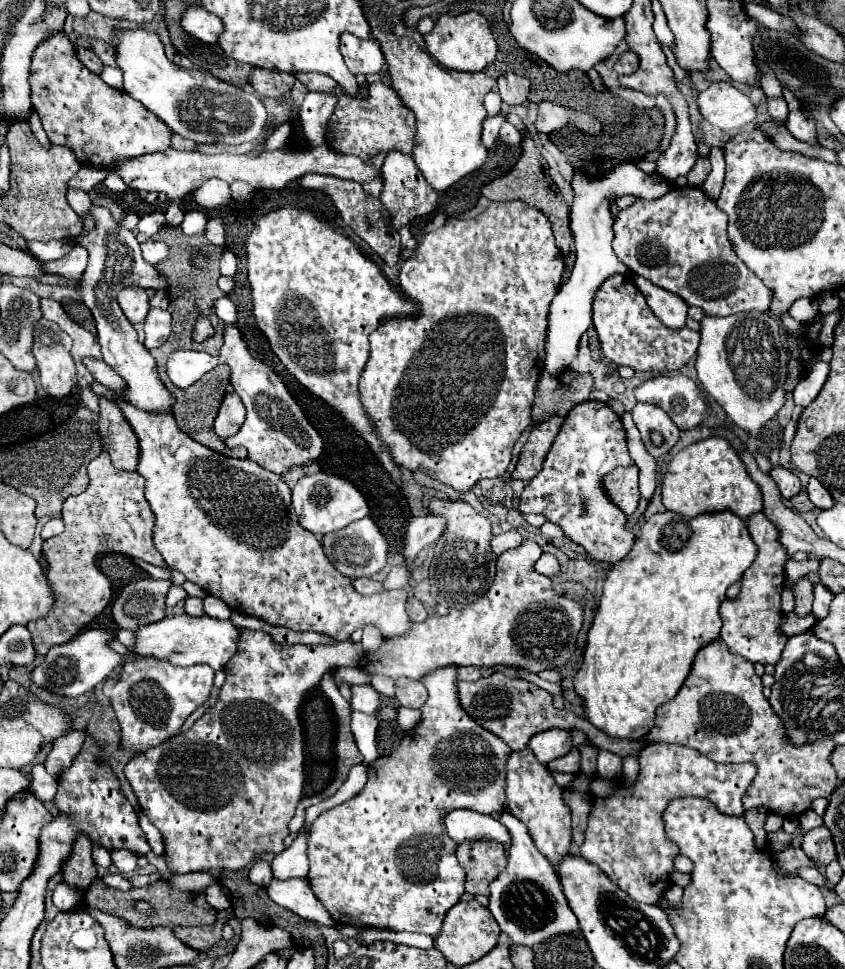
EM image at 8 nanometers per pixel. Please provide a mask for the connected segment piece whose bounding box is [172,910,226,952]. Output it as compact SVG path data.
M220 910L218 912L218 920L214 926L198 926L198 928L172 928L176 938L182 940L184 944L188 944L190 948L196 948L198 952L206 952L210 946L214 946L216 942L220 942L222 938L222 926L226 924L226 912Z

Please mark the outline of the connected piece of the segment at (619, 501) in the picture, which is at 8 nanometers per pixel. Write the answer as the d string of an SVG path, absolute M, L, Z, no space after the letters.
M622 466L614 468L610 474L602 478L602 488L606 496L616 504L620 510L624 510L626 516L634 514L640 502L638 492L638 468L636 466Z

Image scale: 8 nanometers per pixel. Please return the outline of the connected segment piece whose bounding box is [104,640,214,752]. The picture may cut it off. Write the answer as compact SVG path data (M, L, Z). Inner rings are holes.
M112 640L110 648L120 652L126 660L122 670L104 682L104 696L110 700L120 722L120 740L124 748L144 752L166 742L180 730L184 720L210 698L214 670L208 668L208 664L180 668L154 658L134 660L118 640Z

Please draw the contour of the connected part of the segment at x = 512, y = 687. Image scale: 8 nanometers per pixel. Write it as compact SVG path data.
M492 674L486 678L480 678L476 682L458 682L458 694L460 694L460 702L462 708L486 730L490 730L492 734L496 734L498 738L502 738L512 750L524 750L528 746L528 740L544 730L552 730L552 728L560 728L560 730L568 730L568 728L580 728L584 730L590 740L594 740L598 744L598 748L606 748L614 754L618 754L620 758L626 756L638 756L638 752L642 752L644 744L642 742L630 742L630 740L616 740L616 738L608 738L604 732L600 734L598 728L594 728L588 720L574 716L570 710L556 710L552 706L552 696L526 682L520 678L512 678L506 674Z

